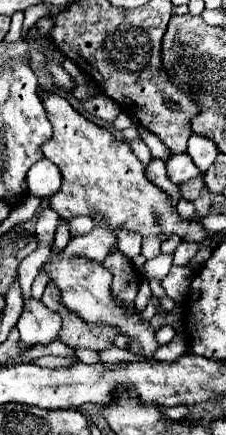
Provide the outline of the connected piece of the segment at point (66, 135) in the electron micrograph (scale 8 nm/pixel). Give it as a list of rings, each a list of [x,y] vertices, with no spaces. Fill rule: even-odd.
[[[42,89],[42,105],[48,121],[52,123],[52,137],[40,147],[40,151],[46,159],[58,165],[62,173],[62,187],[50,197],[52,211],[56,211],[62,219],[100,213],[100,219],[104,219],[112,231],[124,227],[128,231],[140,231],[142,237],[148,237],[150,233],[180,235],[188,243],[200,243],[208,237],[198,217],[192,221],[180,219],[180,215],[172,209],[170,197],[146,179],[144,163],[132,153],[126,141],[116,139],[108,129],[82,117],[58,93]],[[156,217],[160,223],[156,223]]]

